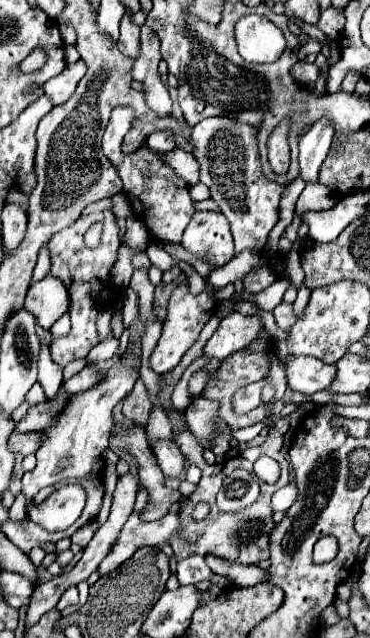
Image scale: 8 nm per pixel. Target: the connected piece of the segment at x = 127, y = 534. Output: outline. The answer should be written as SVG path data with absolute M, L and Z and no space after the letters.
M131 514L125 522L117 544L111 548L109 556L99 564L97 572L101 576L113 572L125 558L133 556L133 552L141 546L157 546L157 544L171 544L179 532L179 516L169 514L157 522L141 522L139 514Z

